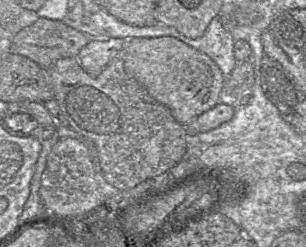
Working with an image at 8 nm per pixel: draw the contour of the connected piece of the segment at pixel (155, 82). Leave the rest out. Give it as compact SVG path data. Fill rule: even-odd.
M170 36L129 39L125 53L126 73L138 81L152 98L167 107L182 126L189 125L219 103L224 76L205 53Z

